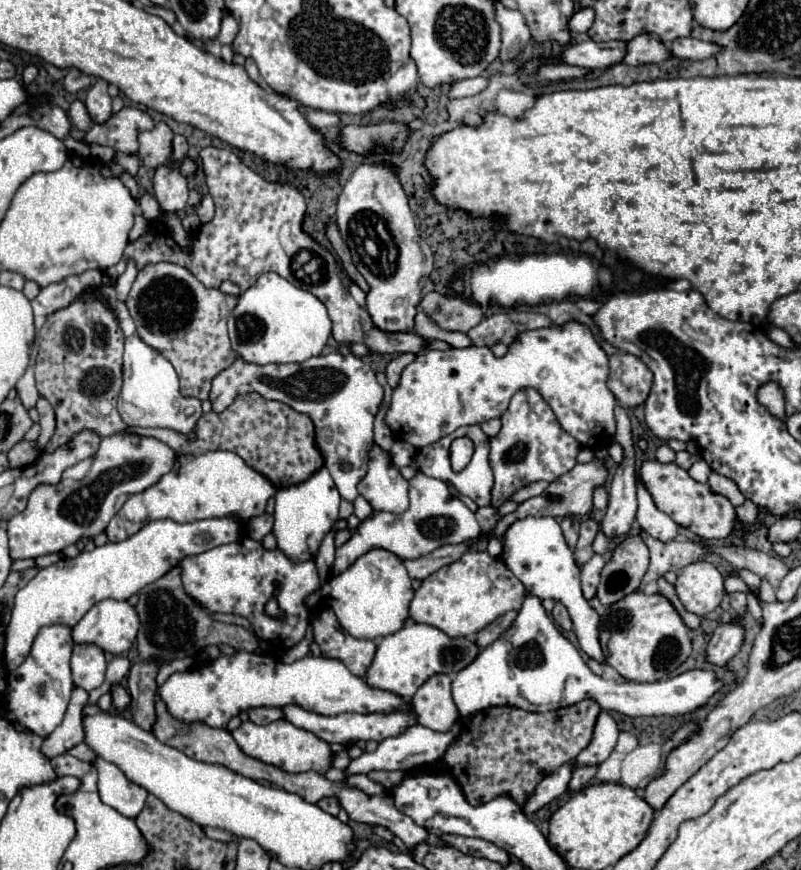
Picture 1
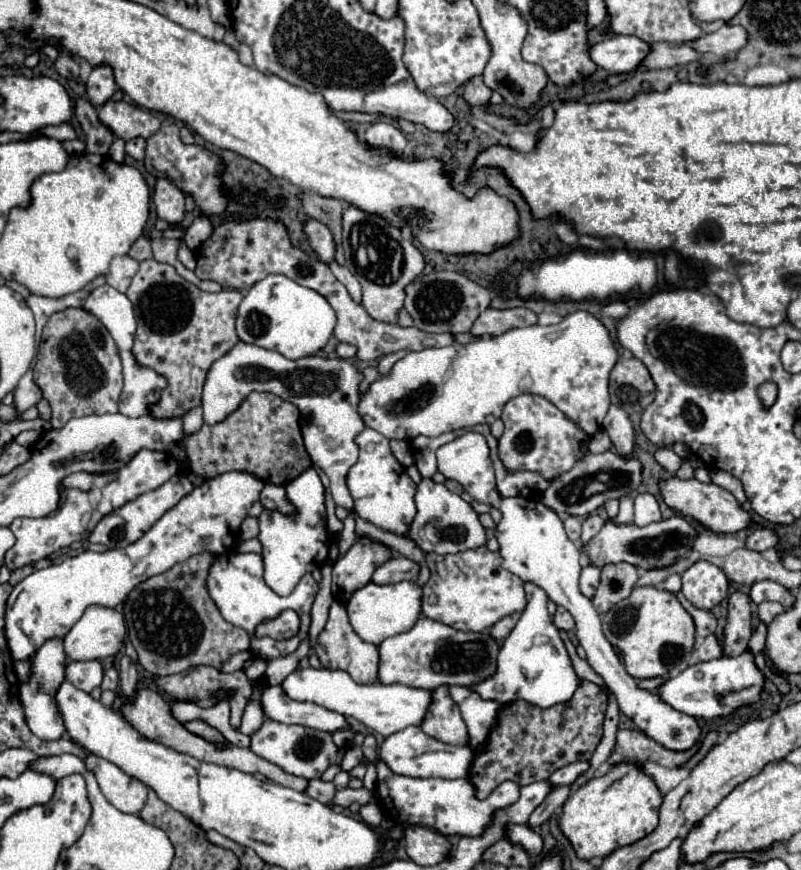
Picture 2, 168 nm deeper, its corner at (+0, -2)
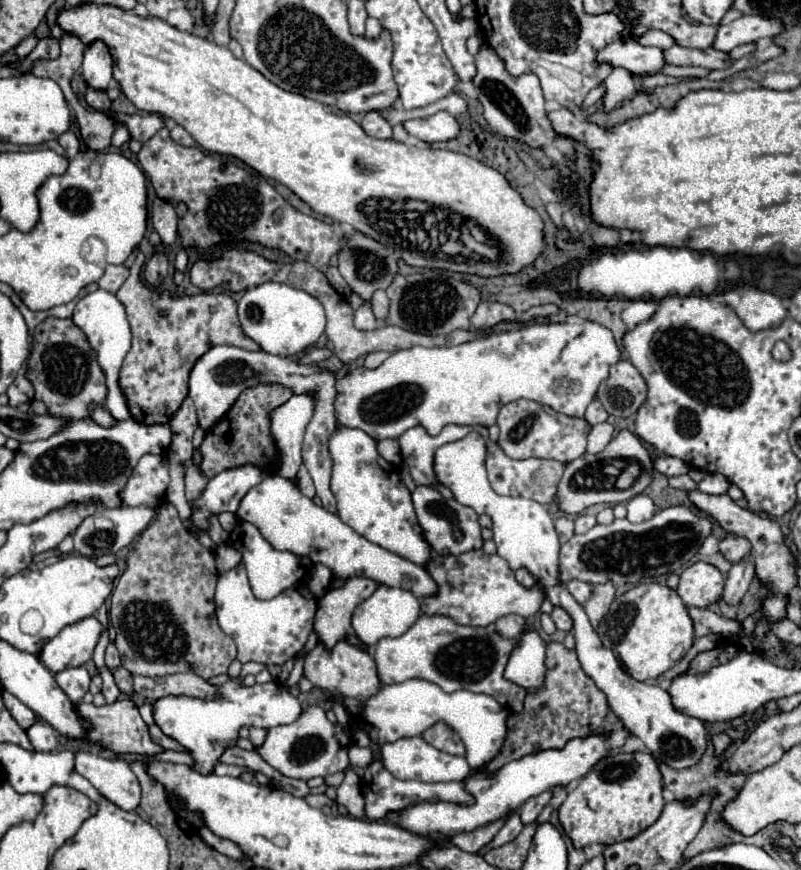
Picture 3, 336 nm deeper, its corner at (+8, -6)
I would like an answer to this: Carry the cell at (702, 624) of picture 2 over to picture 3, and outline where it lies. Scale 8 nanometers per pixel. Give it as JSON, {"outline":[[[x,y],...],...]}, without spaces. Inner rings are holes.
{"outline":[[[688,608],[692,620],[694,620],[694,634],[696,638],[700,636],[706,636],[706,634],[718,634],[722,638],[740,638],[742,634],[742,624],[738,620],[730,620],[730,618],[724,618],[712,610],[706,610],[706,608]]]}

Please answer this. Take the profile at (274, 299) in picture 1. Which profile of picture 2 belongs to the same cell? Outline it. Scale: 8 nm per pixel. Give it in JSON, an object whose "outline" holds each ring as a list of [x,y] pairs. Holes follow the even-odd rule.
{"outline":[[[268,274],[264,280],[256,282],[244,296],[238,318],[236,334],[246,344],[256,344],[280,352],[290,360],[300,360],[322,350],[332,336],[336,316],[332,306],[318,292],[304,288],[280,274]]]}

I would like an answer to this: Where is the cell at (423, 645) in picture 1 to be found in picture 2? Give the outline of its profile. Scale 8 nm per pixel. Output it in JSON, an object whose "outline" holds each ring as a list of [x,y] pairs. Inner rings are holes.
{"outline":[[[424,616],[418,618],[412,630],[386,638],[378,648],[380,648],[378,680],[382,684],[404,684],[422,690],[432,690],[442,684],[446,686],[476,684],[484,680],[484,676],[490,676],[494,672],[498,654],[498,644],[496,640],[492,640],[488,632],[468,634]]]}

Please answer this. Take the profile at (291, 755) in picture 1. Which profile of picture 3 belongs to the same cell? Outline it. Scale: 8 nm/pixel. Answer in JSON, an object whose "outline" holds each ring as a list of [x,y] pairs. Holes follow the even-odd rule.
{"outline":[[[310,706],[302,710],[300,718],[288,726],[276,726],[268,730],[264,746],[256,748],[258,754],[276,770],[280,770],[288,778],[310,780],[314,776],[328,776],[338,770],[346,770],[348,748],[352,746],[352,738],[344,732],[340,724],[332,724],[326,718],[326,712],[320,706]]]}

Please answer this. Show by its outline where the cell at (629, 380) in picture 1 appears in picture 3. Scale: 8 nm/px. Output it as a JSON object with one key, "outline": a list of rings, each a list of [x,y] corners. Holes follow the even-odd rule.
{"outline":[[[620,360],[610,368],[608,380],[598,390],[598,400],[608,414],[628,418],[646,400],[646,382],[628,360]]]}

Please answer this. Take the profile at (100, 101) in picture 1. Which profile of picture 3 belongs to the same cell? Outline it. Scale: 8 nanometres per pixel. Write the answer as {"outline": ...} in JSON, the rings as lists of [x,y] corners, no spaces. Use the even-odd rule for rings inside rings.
{"outline":[[[94,40],[84,50],[82,62],[82,78],[88,86],[96,90],[106,90],[112,80],[112,56],[108,46],[102,40]]]}

